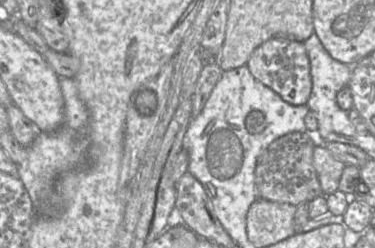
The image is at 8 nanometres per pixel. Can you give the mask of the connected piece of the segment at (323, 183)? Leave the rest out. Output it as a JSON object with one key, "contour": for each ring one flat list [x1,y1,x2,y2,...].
{"contour":[[317,145,313,151,313,165,323,195,328,196,337,191,346,164,335,158,325,146]]}

